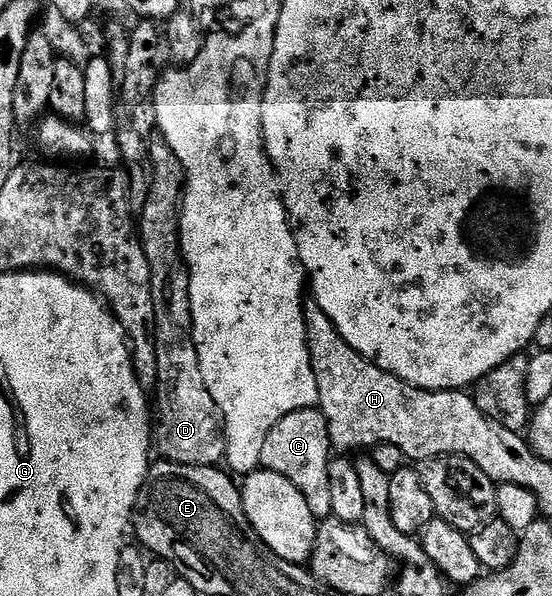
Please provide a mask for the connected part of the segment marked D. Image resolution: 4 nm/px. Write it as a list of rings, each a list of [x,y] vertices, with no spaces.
[[[163,139],[153,140],[149,147],[148,161],[153,171],[154,183],[151,184],[150,195],[146,201],[146,207],[138,217],[138,232],[140,234],[140,242],[146,251],[146,263],[150,263],[150,283],[152,284],[152,294],[154,295],[154,319],[156,320],[156,350],[158,351],[158,379],[154,390],[154,401],[160,404],[160,413],[158,409],[158,424],[154,429],[154,449],[163,460],[173,461],[179,465],[189,465],[190,467],[216,467],[225,460],[228,452],[228,441],[224,437],[224,415],[220,412],[218,403],[214,403],[214,395],[210,395],[210,391],[206,387],[206,379],[202,379],[202,367],[198,363],[198,347],[194,343],[194,335],[192,334],[192,308],[190,307],[190,275],[188,269],[184,265],[184,256],[182,255],[182,247],[180,246],[180,202],[184,195],[184,187],[186,184],[186,174],[182,163],[178,159],[178,155],[174,155],[174,151],[168,146],[167,141]]]

